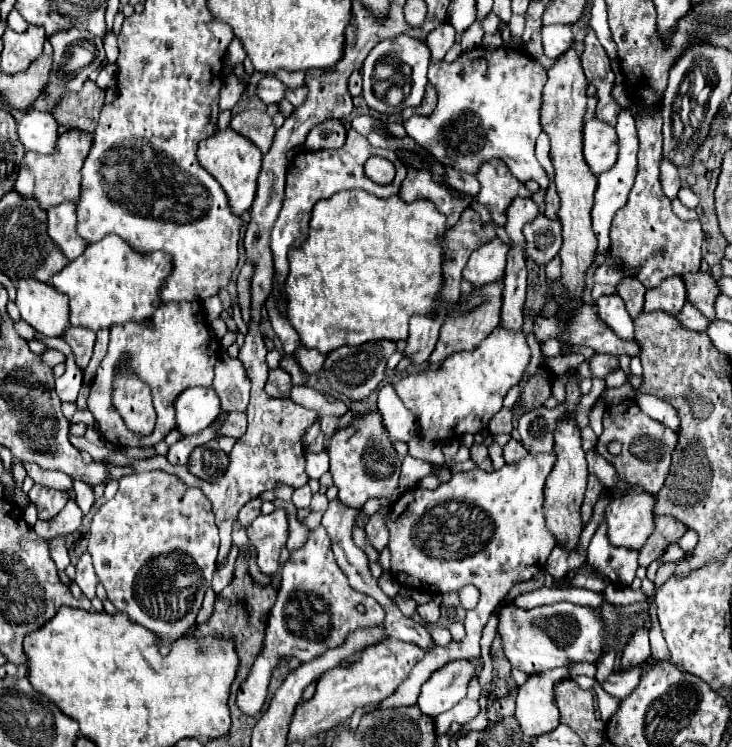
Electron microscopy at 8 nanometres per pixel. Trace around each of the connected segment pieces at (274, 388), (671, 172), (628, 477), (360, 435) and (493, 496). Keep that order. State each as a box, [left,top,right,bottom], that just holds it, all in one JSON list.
[[268,369,292,397],[660,157,680,201],[596,405,678,495],[328,411,402,509],[378,453,556,709]]

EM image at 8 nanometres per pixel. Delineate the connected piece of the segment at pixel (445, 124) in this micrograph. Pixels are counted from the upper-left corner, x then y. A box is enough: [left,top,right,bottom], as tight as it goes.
[404,46,548,189]

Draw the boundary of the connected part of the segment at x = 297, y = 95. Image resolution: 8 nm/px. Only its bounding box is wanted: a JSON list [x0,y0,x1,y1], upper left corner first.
[286,87,306,107]

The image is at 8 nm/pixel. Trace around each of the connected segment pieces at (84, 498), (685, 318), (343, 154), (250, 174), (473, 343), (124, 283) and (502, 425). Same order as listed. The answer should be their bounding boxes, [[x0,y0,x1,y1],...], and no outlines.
[[73,480,94,515],[678,303,710,331],[270,129,406,317],[198,127,262,215],[428,281,502,363],[52,235,172,331],[488,411,512,435]]

